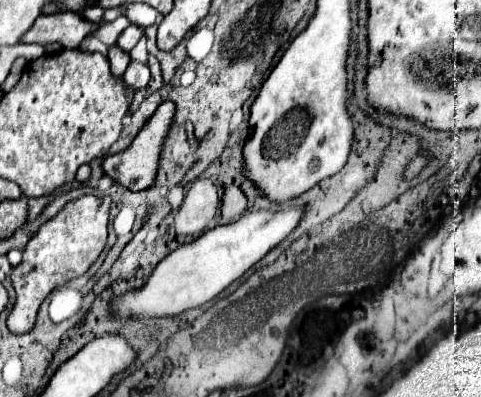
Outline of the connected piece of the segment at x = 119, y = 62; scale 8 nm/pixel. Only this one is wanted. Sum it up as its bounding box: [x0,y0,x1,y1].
[107,45,129,77]

